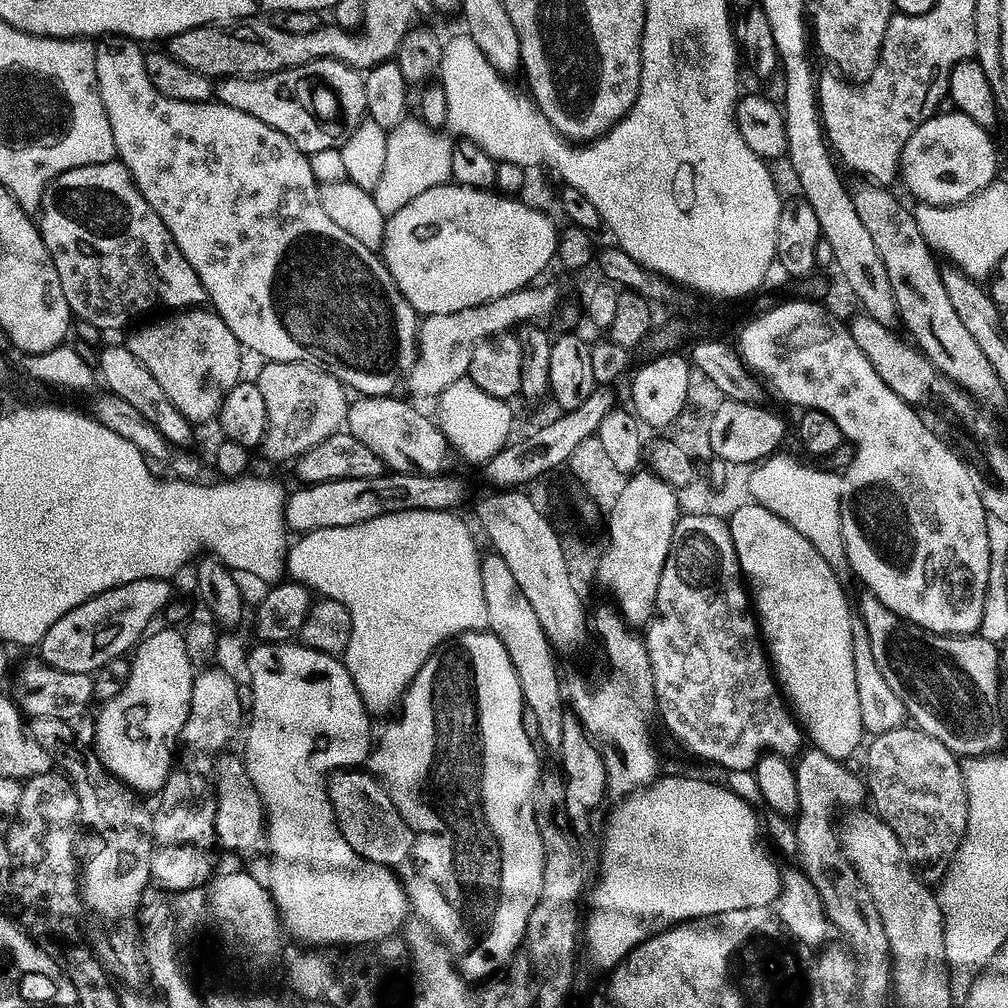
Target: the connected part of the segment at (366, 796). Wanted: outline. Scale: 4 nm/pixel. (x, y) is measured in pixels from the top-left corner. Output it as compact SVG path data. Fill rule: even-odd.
M345 770L331 777L328 798L336 812L340 833L362 859L368 856L367 862L380 862L389 870L397 870L396 868L402 867L403 864L405 867L411 861L411 848L416 835L401 818L392 801L392 793L382 783L381 777L368 770Z

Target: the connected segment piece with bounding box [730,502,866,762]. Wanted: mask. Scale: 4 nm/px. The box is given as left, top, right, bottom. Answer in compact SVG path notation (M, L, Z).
M748 502L745 508L738 509L730 516L730 523L738 562L754 593L754 611L762 639L791 711L798 717L807 739L812 739L811 747L815 751L841 762L851 761L860 743L866 740L866 733L854 670L854 608L848 605L848 596L836 577L839 576L837 569L831 568L826 558L822 558L798 530L755 502Z

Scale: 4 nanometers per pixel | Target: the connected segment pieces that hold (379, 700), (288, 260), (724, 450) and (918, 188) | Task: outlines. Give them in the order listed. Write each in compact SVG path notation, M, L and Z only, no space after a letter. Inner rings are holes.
M406 512L394 513L389 516L374 518L373 521L363 522L342 529L318 529L299 537L300 540L291 545L286 553L286 572L295 583L303 584L313 593L323 599L342 602L346 610L350 610L352 633L350 646L345 650L342 664L348 671L348 676L356 688L357 694L364 700L364 706L369 713L376 714L379 708L392 708L401 703L405 692L413 687L412 679L419 677L423 666L441 646L461 636L464 632L483 632L488 627L486 595L483 594L482 553L476 549L476 540L472 532L459 520L459 515L451 512Z
M122 36L104 38L99 41L95 49L96 68L94 75L98 78L100 97L108 120L112 124L112 133L116 139L114 149L118 154L119 163L125 164L140 188L140 193L150 202L150 206L166 222L174 242L182 250L186 262L194 266L198 278L202 278L202 286L208 291L211 307L230 326L234 338L249 353L257 352L265 356L265 361L273 364L309 364L311 368L320 368L326 374L338 378L345 389L359 394L364 398L378 396L395 397L396 392L405 383L406 377L416 365L416 356L420 353L420 326L421 317L412 308L410 302L400 293L395 278L383 259L375 251L362 246L361 242L346 234L345 230L337 225L323 209L320 201L321 185L316 184L316 172L307 155L290 142L278 130L266 126L266 122L258 122L258 118L250 118L250 114L242 114L242 110L230 110L230 106L219 102L192 104L189 101L174 101L164 97L151 84L149 70L144 69L144 56L140 53L141 45L137 41ZM132 107L136 112L128 112Z
M728 398L720 405L720 409L711 415L708 427L710 446L713 447L715 459L729 466L748 464L756 466L777 455L788 436L788 424L776 412L768 408L759 408L756 404L743 404L737 398Z
M955 110L949 112L949 116L937 114L927 120L914 138L910 138L898 160L898 172L909 194L920 200L916 202L921 205L933 208L953 208L974 198L998 180L993 133L978 126L978 122L966 114Z

